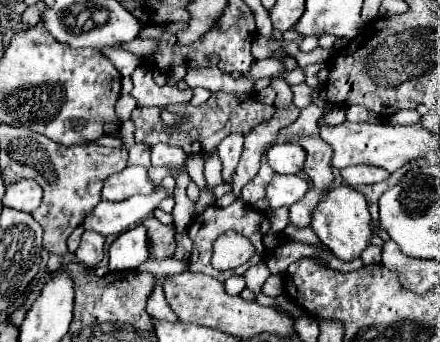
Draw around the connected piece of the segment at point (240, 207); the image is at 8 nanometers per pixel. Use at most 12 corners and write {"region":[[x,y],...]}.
{"region":[[236,199],[210,205],[190,223],[192,271],[224,281],[210,265],[218,235],[234,229],[260,257],[288,241],[272,233],[268,213]]}

